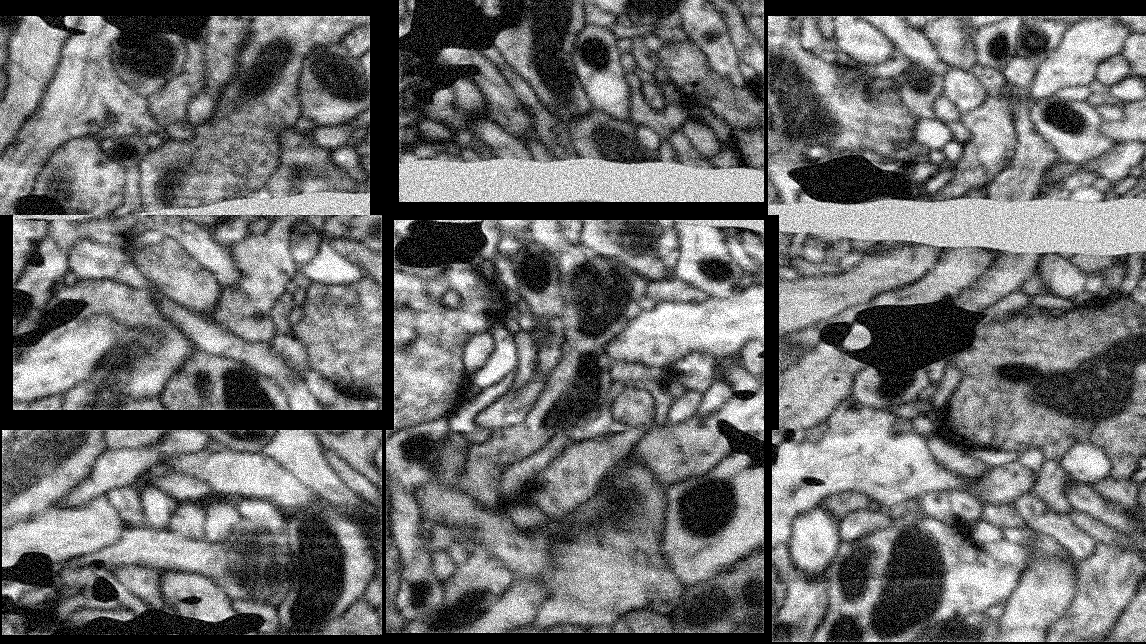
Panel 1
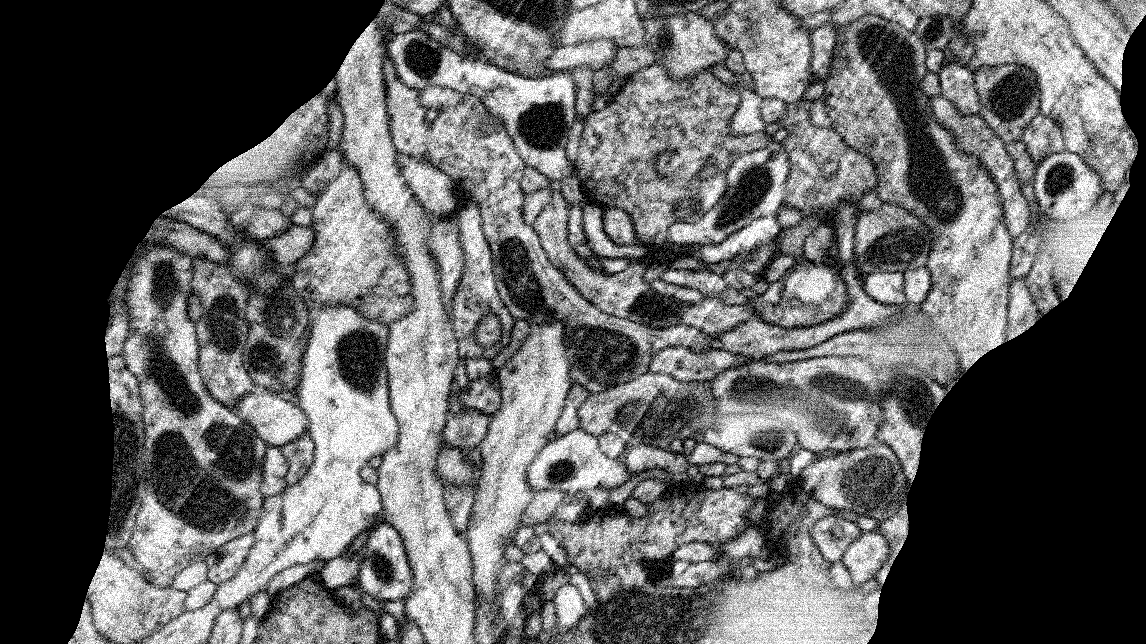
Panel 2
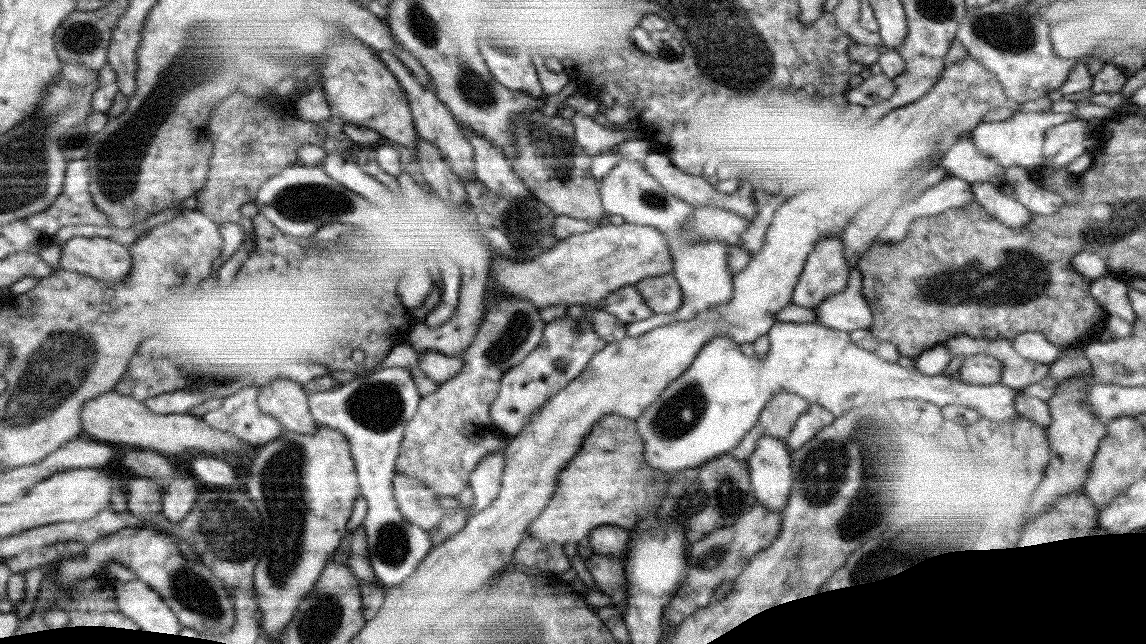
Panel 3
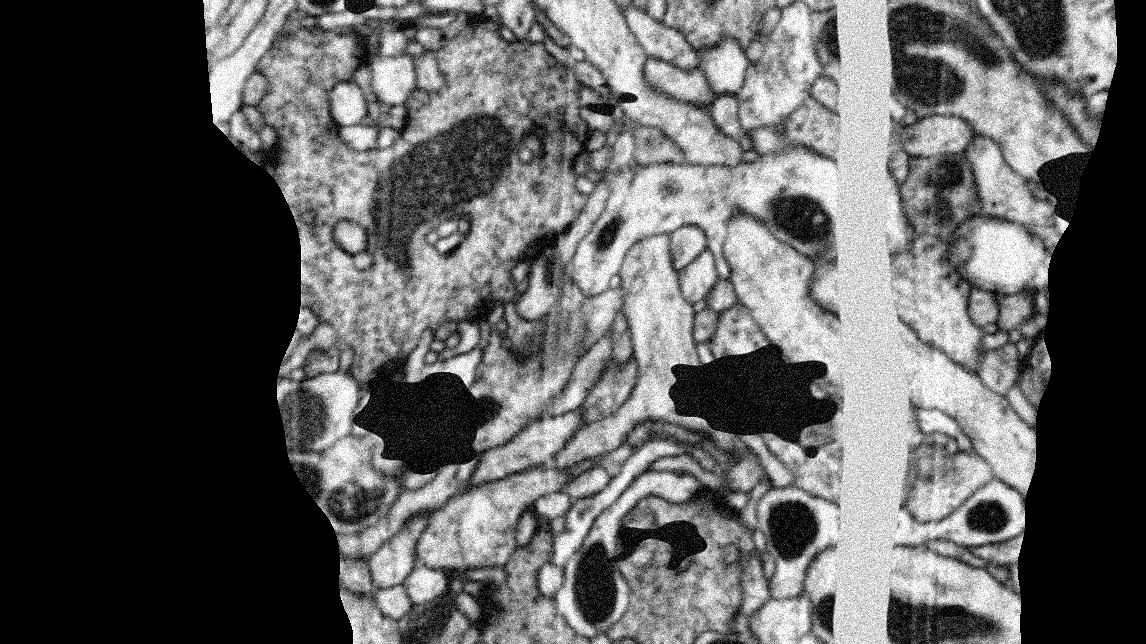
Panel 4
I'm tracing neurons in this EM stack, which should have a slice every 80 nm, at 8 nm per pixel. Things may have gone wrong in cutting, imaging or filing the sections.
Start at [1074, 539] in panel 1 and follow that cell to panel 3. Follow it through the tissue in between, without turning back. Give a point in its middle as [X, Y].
[701, 416]

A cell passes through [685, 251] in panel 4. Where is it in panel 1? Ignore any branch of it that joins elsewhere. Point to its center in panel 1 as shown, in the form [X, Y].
[741, 382]

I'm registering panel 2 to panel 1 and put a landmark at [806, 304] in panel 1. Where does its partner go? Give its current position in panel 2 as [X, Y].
[494, 528]

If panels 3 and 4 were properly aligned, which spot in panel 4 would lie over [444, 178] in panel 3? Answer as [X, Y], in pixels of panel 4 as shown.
[561, 451]

